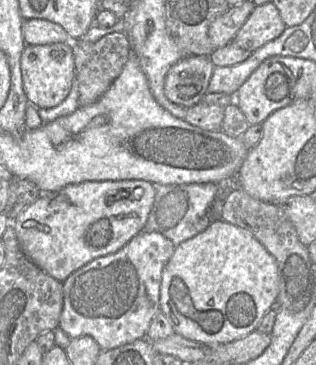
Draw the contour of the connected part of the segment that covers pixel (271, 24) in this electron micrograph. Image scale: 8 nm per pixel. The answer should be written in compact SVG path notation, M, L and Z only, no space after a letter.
M269 2L254 8L231 43L252 53L278 38L285 28L277 8Z

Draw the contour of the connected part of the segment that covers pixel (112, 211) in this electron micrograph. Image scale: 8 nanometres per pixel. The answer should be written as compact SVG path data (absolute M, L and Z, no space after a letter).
M145 180L86 181L59 191L43 192L11 223L25 256L51 277L64 282L74 271L100 256L115 253L143 231L155 199L155 186Z

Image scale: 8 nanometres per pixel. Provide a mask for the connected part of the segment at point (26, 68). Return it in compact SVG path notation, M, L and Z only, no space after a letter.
M72 42L26 45L20 58L20 68L23 90L29 103L37 109L56 107L68 96L75 78Z

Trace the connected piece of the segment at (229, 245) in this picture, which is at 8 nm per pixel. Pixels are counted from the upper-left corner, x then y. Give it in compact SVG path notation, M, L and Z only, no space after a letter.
M215 218L209 226L196 236L176 245L171 258L168 260L162 271L160 286L160 311L166 316L174 333L182 337L200 342L205 345L221 345L243 338L255 331L264 315L276 305L279 292L278 266L275 258L266 248L247 230L234 224L228 223L220 218Z

